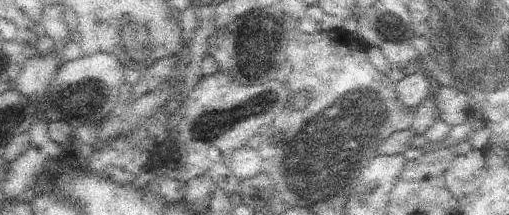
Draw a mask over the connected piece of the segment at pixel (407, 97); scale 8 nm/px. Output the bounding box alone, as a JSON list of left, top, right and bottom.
[396,72,434,110]

